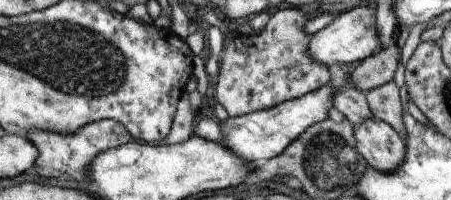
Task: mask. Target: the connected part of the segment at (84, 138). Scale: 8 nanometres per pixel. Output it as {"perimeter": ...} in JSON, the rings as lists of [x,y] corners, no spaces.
{"perimeter":[[[100,120],[100,122],[89,122],[86,126],[82,126],[80,130],[76,130],[76,134],[56,134],[43,130],[30,130],[25,136],[36,146],[38,150],[38,158],[36,158],[36,171],[39,176],[44,178],[58,178],[62,174],[66,174],[74,181],[86,184],[88,178],[88,166],[90,162],[111,148],[118,148],[123,144],[128,144],[135,139],[115,120]]]}

